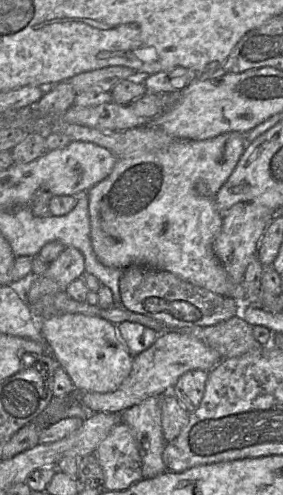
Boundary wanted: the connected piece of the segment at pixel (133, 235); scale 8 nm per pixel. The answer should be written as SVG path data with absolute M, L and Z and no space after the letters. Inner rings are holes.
M232 131L207 140L175 139L164 149L118 158L111 174L87 191L91 243L98 260L107 267L125 269L131 265L142 265L168 271L195 286L247 306L243 284L232 281L213 251L213 242L223 224L223 214L216 205L215 195L235 169L245 148L245 134ZM200 180L207 184L210 196L197 193L195 186Z

